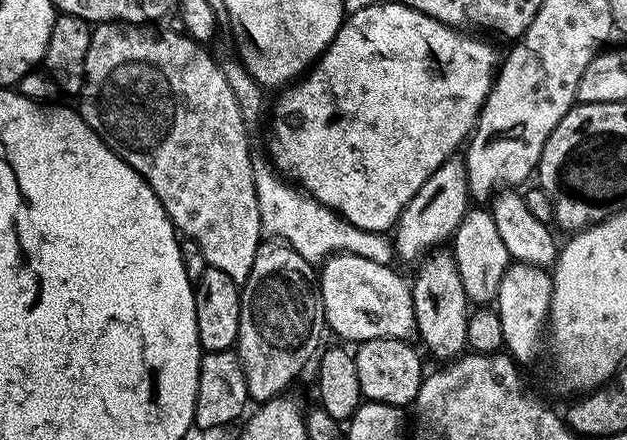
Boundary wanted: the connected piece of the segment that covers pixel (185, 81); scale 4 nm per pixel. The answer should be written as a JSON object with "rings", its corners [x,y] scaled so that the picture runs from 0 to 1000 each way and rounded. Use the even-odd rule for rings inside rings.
{"rings":[[[190,50],[148,61],[126,257],[156,311],[241,420],[278,518],[319,566],[329,600],[384,648],[419,550],[404,400],[407,359],[397,345],[397,298],[391,291],[394,264],[368,211],[351,141],[340,136],[322,100],[287,68],[255,70],[250,61]]]}

